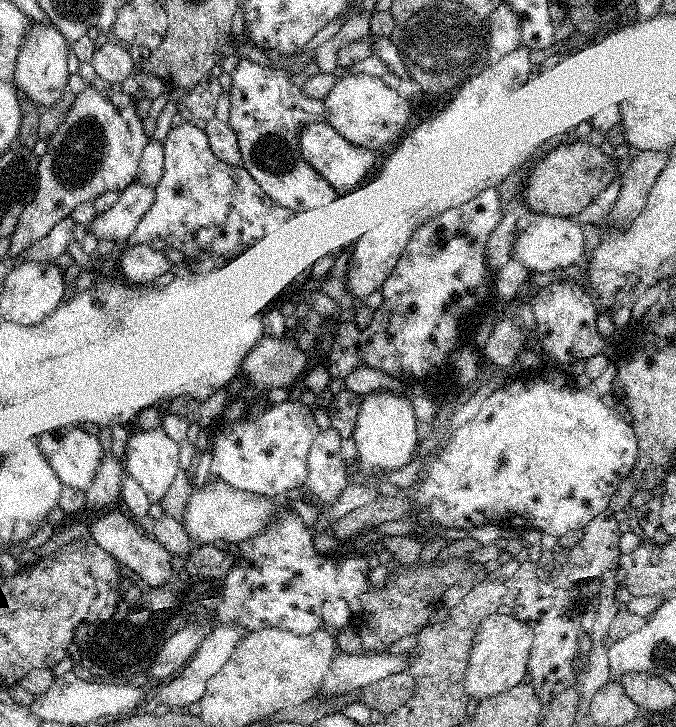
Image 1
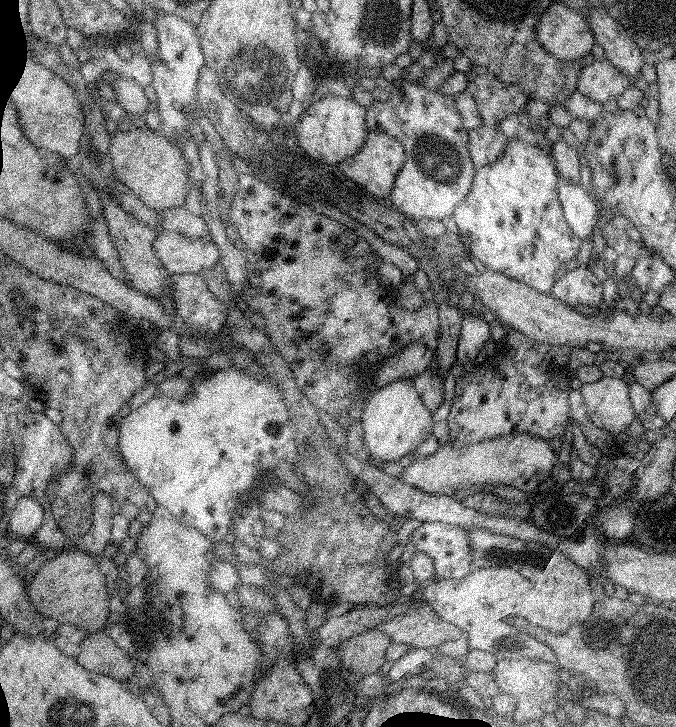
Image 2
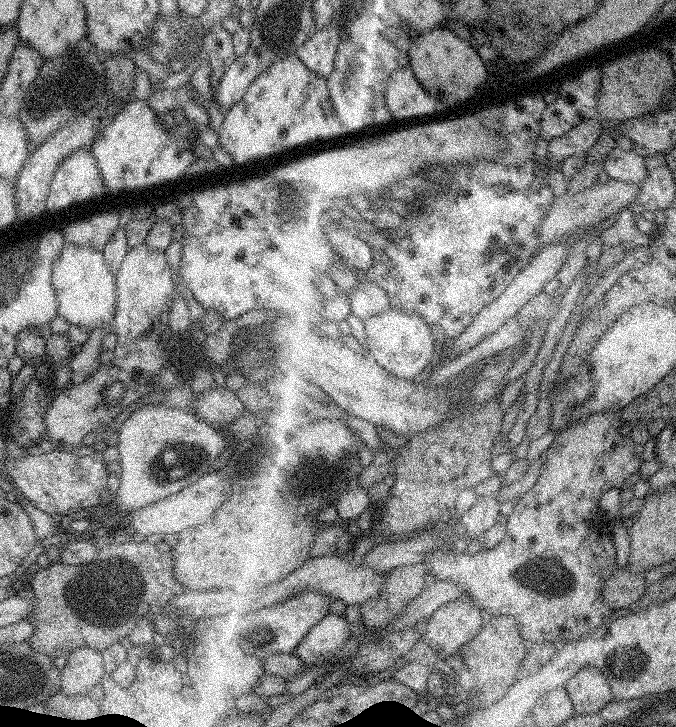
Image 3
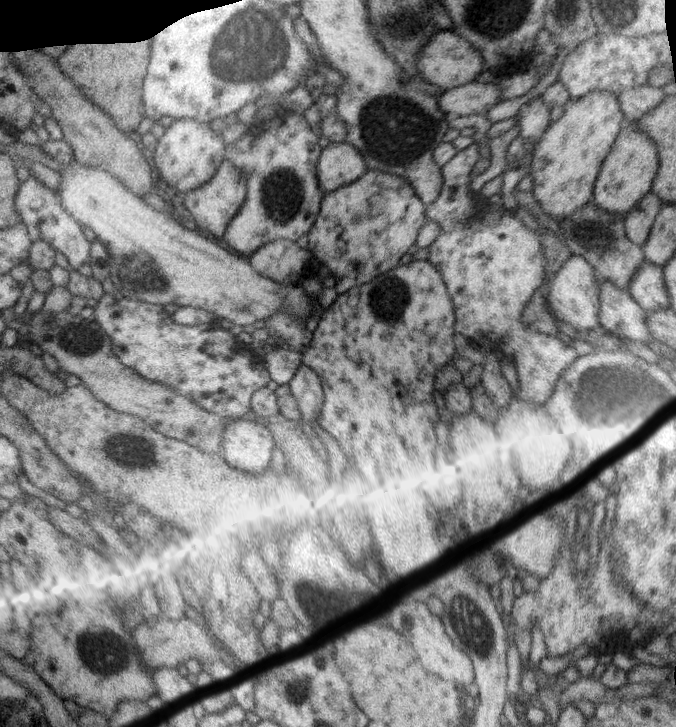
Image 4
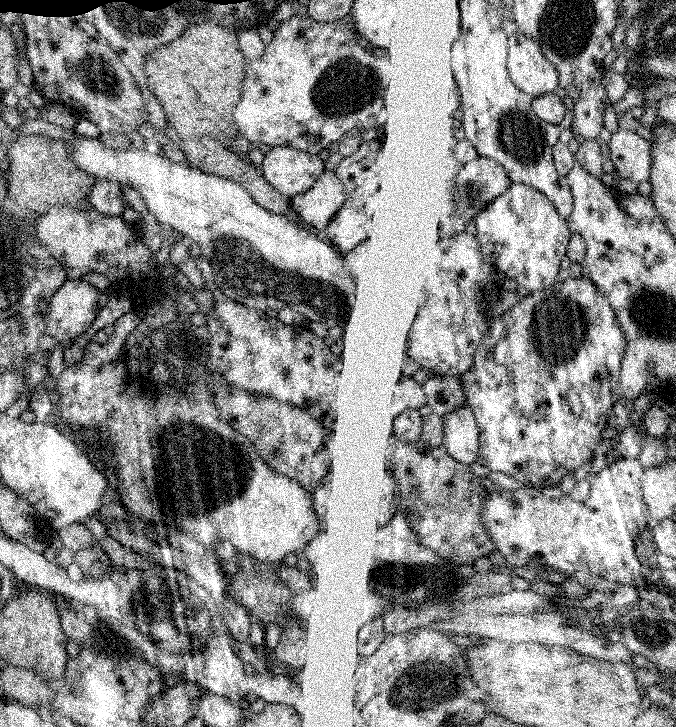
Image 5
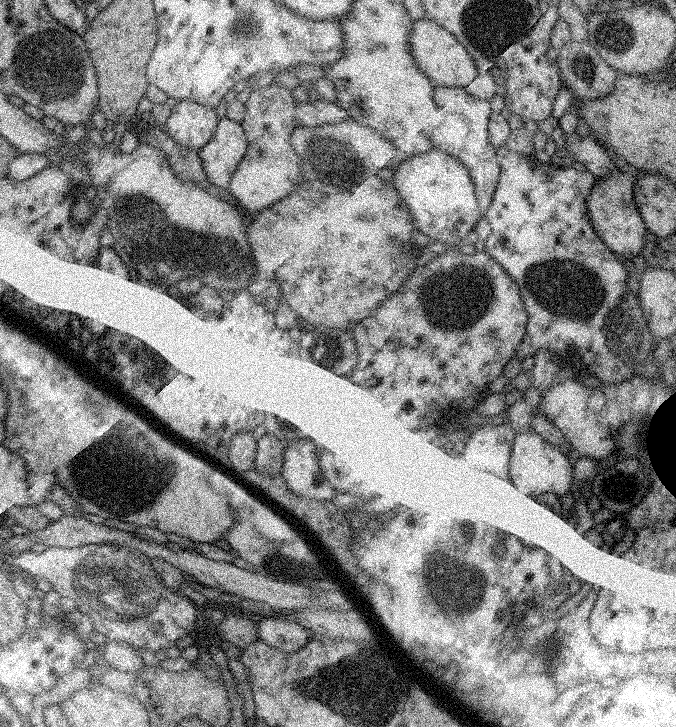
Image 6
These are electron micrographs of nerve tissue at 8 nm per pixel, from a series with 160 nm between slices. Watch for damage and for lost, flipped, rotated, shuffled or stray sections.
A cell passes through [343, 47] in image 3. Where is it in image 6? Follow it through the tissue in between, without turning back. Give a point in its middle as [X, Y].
[272, 168]

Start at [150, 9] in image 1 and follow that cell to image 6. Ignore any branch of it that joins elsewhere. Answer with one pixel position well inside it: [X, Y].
[442, 56]

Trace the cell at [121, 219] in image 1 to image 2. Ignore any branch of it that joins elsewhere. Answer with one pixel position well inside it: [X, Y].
[581, 213]

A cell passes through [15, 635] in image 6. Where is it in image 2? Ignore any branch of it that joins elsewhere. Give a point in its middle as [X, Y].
[66, 586]

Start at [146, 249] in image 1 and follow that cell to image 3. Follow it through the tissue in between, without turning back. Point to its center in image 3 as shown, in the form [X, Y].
[245, 245]

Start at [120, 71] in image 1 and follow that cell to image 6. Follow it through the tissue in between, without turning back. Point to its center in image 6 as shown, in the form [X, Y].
[482, 84]

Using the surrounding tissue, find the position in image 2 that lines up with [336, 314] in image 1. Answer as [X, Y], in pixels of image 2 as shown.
[436, 287]

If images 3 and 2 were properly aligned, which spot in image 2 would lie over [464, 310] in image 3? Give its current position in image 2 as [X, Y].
[335, 399]

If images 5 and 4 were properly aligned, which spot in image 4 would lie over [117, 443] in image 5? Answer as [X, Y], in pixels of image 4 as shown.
[18, 426]

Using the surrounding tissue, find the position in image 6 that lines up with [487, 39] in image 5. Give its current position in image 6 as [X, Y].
[392, 8]

